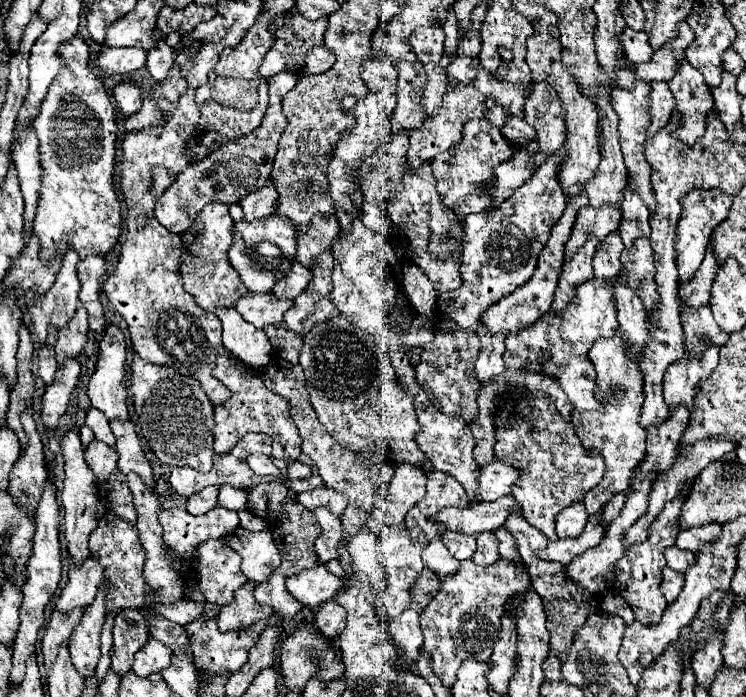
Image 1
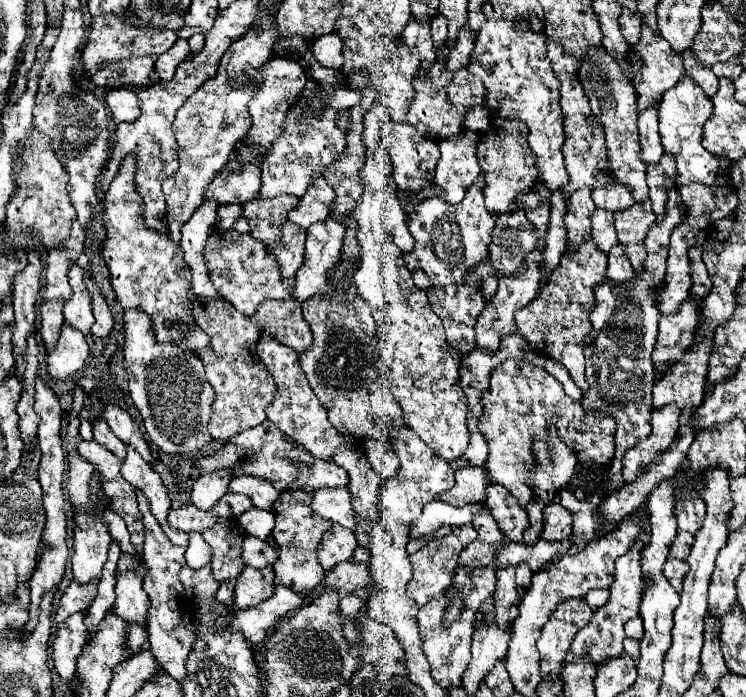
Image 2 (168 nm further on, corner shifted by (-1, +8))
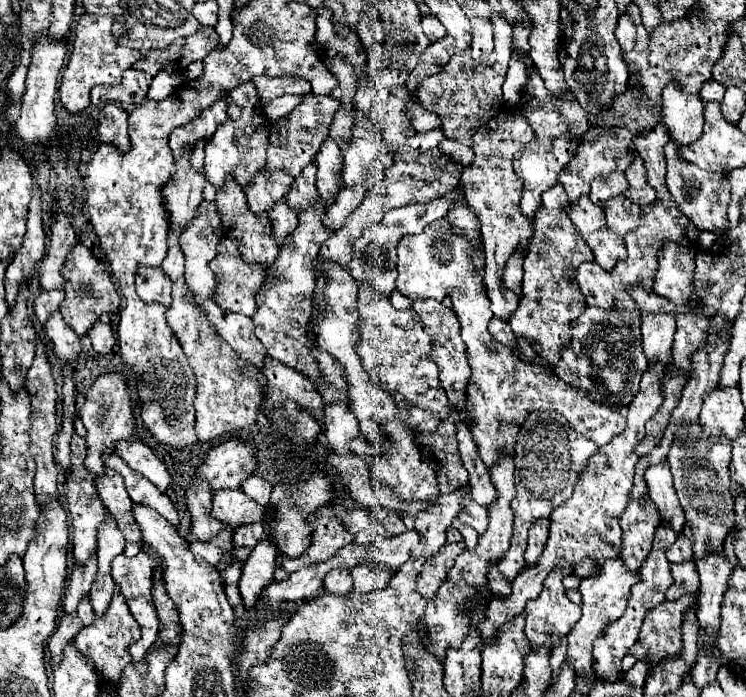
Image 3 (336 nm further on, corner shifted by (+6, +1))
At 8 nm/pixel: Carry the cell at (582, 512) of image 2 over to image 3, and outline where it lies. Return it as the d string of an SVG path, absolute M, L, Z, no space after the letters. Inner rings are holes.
M660 363L650 365L646 369L646 373L640 381L640 391L636 393L636 397L628 405L626 429L620 435L616 435L608 445L600 447L594 457L590 457L590 463L582 471L572 497L568 501L564 501L558 509L554 509L554 513L550 517L550 537L548 537L546 549L544 549L542 557L538 559L536 567L524 569L512 581L512 595L508 599L494 597L490 601L488 611L486 611L486 621L478 627L478 631L482 631L484 643L490 643L494 639L494 635L498 635L498 627L502 627L510 619L514 619L514 615L520 615L524 611L526 601L538 597L538 593L542 591L542 583L544 583L546 575L554 569L554 561L558 557L564 557L570 565L576 565L588 557L602 563L606 559L614 559L620 555L622 529L620 529L618 521L626 509L628 495L632 491L632 479L634 479L636 463L640 459L634 449L644 439L646 421L654 413L658 413L658 409L664 401L662 393L660 393L660 379L664 377L664 371L666 371L666 367L662 367Z

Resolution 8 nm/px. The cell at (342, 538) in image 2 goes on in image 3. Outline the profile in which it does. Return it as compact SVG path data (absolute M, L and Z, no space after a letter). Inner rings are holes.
M336 567L324 577L324 591L334 595L348 595L352 591L352 577L350 571L344 567Z

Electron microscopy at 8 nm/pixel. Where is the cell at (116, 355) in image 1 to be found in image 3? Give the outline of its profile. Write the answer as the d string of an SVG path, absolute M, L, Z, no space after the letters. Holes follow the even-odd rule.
M118 441L116 443L116 453L122 457L122 461L142 473L146 479L150 479L162 493L168 491L172 477L168 473L168 469L164 467L164 463L154 455L154 451L144 445L142 441Z

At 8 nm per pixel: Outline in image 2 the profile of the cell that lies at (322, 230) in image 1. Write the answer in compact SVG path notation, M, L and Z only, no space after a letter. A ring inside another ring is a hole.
M317 178L303 198L299 198L297 208L289 212L289 220L297 224L301 230L307 232L307 228L315 222L325 222L331 214L331 204L335 200L333 188L325 182L325 178Z

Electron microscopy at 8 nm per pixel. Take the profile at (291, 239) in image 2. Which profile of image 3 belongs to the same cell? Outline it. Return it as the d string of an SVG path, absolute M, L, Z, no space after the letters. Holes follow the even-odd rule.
M280 199L272 211L270 211L270 219L272 219L272 231L274 231L274 237L278 239L278 243L290 235L296 225L298 225L298 219L296 219L296 211L292 207L288 207L286 199Z

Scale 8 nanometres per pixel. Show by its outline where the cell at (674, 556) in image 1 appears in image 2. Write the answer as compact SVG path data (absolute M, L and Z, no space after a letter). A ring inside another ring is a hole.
M677 532L675 540L671 542L671 548L669 548L669 554L673 558L679 558L679 560L685 560L689 556L689 548L693 544L693 534L689 532Z

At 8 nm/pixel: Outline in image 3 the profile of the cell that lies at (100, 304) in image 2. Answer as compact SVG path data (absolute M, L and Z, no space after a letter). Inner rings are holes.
M102 321L94 323L94 327L88 331L88 337L90 337L90 341L92 341L94 351L100 353L100 355L108 355L108 353L112 353L114 345L116 345L112 327L106 325L106 323L102 323Z

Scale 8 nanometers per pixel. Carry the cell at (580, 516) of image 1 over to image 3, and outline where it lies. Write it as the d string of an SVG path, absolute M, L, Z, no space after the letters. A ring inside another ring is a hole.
M538 519L538 523L534 523L534 527L530 527L528 549L526 549L526 553L524 553L526 567L534 567L534 563L538 563L538 557L542 555L544 545L546 545L548 527L550 527L550 521L548 521L548 519Z

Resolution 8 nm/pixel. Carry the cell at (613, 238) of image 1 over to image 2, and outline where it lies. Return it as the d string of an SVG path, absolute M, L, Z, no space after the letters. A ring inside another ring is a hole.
M597 208L597 210L593 212L593 220L591 220L591 222L593 222L593 232L591 232L591 236L593 236L595 244L597 244L597 248L601 248L601 250L607 254L611 246L619 244L617 232L615 232L615 228L613 228L613 212Z

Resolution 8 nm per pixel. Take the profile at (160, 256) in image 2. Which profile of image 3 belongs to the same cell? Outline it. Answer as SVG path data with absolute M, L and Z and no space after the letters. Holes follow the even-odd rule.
M140 267L136 291L142 301L170 305L170 279L164 275L162 267Z

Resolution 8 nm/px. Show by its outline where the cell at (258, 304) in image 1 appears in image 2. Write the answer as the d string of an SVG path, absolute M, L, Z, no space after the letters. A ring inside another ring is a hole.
M215 230L209 236L209 244L205 248L205 262L217 292L247 318L253 318L261 302L269 298L289 300L293 294L295 282L281 278L275 256L269 254L265 246L259 240L253 240L249 234L239 234L235 230Z

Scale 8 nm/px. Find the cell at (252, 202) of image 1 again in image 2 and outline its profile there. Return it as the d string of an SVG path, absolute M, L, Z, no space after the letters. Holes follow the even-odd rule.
M345 88L345 90L337 90L325 100L327 108L323 112L311 112L307 116L301 116L299 108L291 106L287 112L283 134L273 142L269 154L261 164L263 174L261 174L261 190L257 198L267 200L281 194L291 194L301 198L305 194L305 188L309 188L309 184L313 184L317 176L323 176L323 170L329 164L333 164L337 156L341 156L341 150L345 150L345 134L335 124L337 112L345 106L347 108L355 106L361 98L363 98L361 92Z

